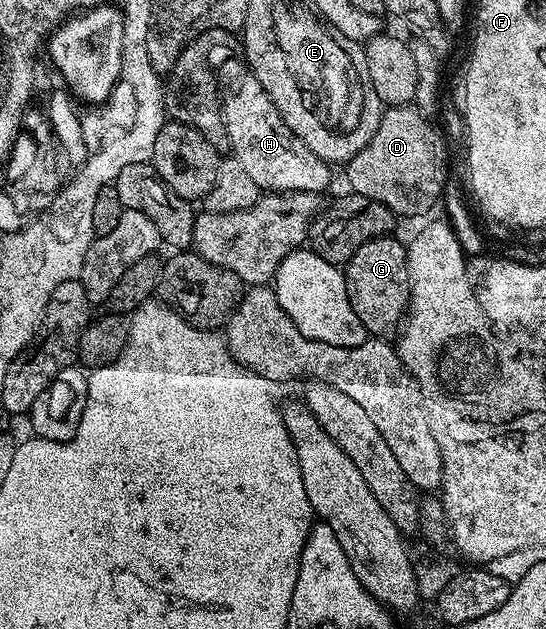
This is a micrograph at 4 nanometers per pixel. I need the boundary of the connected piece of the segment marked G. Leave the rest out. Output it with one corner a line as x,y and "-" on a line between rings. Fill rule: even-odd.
393,237
367,240
367,244
358,248
355,256
351,256
351,260
343,267
347,300
351,300
353,314
359,316
360,323
369,336
382,340
388,339
388,334
398,333
407,313
409,300
409,251
404,241
400,242

